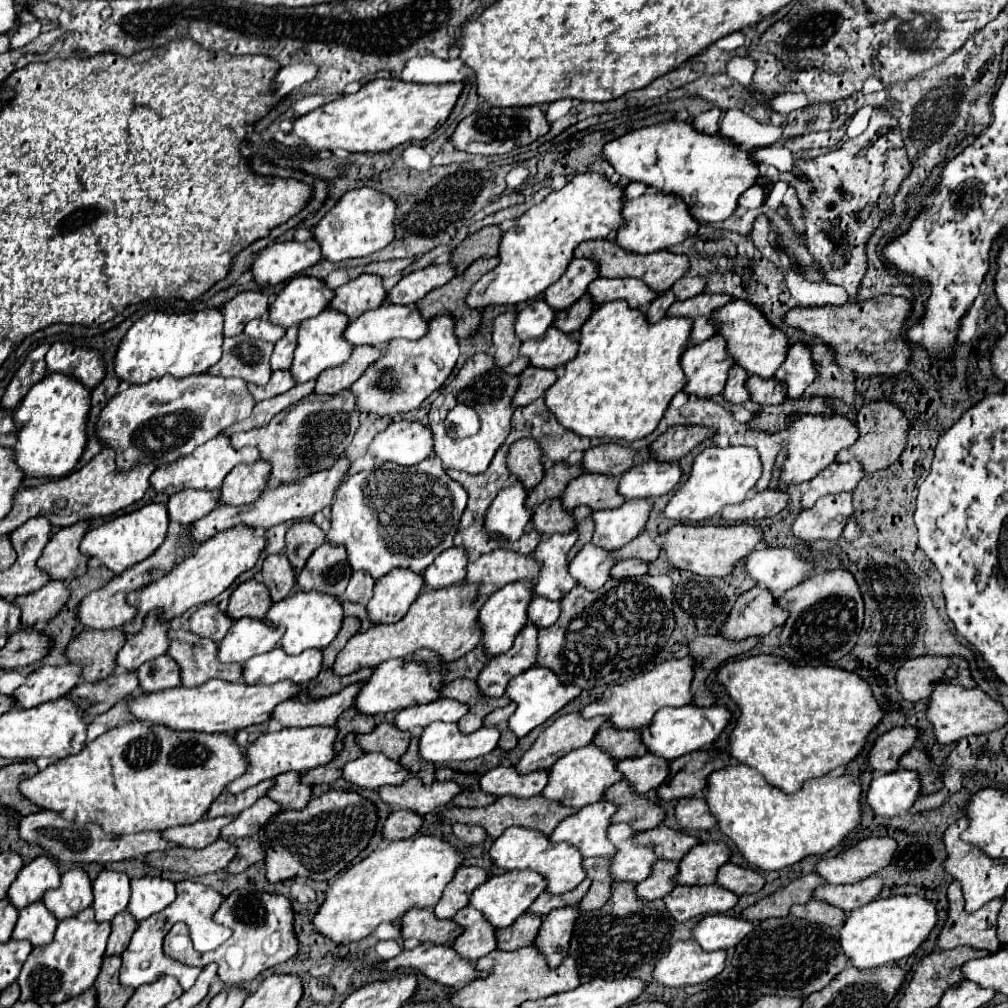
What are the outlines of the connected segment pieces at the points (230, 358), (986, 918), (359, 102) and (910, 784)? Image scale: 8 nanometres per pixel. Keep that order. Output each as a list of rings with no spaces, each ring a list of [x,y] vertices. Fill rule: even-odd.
[[[246,334],[224,338],[224,356],[208,372],[214,376],[236,376],[246,382],[266,384],[272,376],[270,356],[274,344],[264,340],[250,340]],[[244,342],[244,354],[242,354]]]
[[[952,882],[948,888],[948,920],[946,926],[942,928],[940,936],[938,936],[938,950],[946,950],[946,948],[956,948],[956,946],[972,946],[978,950],[988,950],[988,952],[996,952],[1000,948],[1000,942],[996,938],[996,928],[998,928],[998,912],[1002,908],[1004,898],[996,898],[988,904],[984,904],[980,910],[976,912],[966,912],[964,910],[964,896],[962,896],[962,888],[958,882]]]
[[[372,80],[356,94],[342,96],[322,108],[300,116],[292,132],[316,150],[348,150],[348,152],[386,152],[412,140],[428,138],[450,116],[462,84],[410,84],[404,80]]]
[[[898,768],[888,774],[878,774],[868,790],[868,804],[878,816],[906,814],[920,796],[920,776],[914,770]]]

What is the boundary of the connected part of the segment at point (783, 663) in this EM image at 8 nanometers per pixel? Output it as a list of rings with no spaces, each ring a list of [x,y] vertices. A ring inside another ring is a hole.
[[[758,654],[728,662],[718,670],[718,682],[728,688],[740,706],[740,718],[730,734],[728,754],[756,768],[770,784],[784,792],[798,792],[806,780],[826,776],[834,768],[852,762],[864,750],[868,734],[884,716],[870,684],[856,672],[834,666],[796,666],[780,656]]]

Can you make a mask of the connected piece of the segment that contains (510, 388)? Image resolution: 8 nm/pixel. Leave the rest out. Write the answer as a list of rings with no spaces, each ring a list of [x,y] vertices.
[[[478,352],[478,354],[474,354],[466,360],[466,364],[458,370],[454,380],[450,380],[440,390],[444,394],[440,394],[434,400],[434,404],[474,404],[476,412],[480,414],[482,428],[478,430],[476,436],[454,440],[446,434],[444,424],[440,424],[440,422],[430,424],[430,428],[434,432],[434,452],[444,462],[444,468],[464,470],[464,472],[470,472],[470,474],[482,474],[488,468],[496,450],[500,448],[500,444],[506,440],[506,436],[510,432],[510,418],[512,418],[512,412],[514,412],[512,398],[514,398],[518,388],[520,388],[520,378],[508,376],[506,372],[502,372],[502,368],[498,368],[494,364],[492,354]]]

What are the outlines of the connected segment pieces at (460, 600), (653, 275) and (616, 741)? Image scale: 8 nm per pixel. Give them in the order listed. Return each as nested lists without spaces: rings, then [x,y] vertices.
[[[452,584],[450,588],[424,590],[410,606],[406,616],[394,624],[376,624],[366,632],[358,632],[336,656],[334,672],[338,676],[352,674],[360,668],[376,668],[384,660],[402,658],[418,648],[436,650],[444,662],[454,662],[480,644],[482,630],[478,626],[478,588],[480,584]]]
[[[608,238],[606,240],[582,242],[576,248],[574,256],[576,258],[592,258],[592,260],[596,260],[598,268],[600,268],[600,276],[606,276],[606,278],[626,278],[626,276],[632,276],[632,278],[644,280],[658,294],[666,292],[690,268],[690,260],[686,260],[686,256],[678,256],[678,254],[672,254],[668,250],[658,250],[658,252],[652,252],[652,254],[632,254],[632,252],[626,252],[624,248],[618,248],[618,244],[614,244],[614,240],[608,240]]]
[[[602,726],[598,736],[594,738],[594,744],[602,746],[616,760],[626,760],[646,754],[646,744],[642,744],[640,730],[620,730],[614,726]]]

